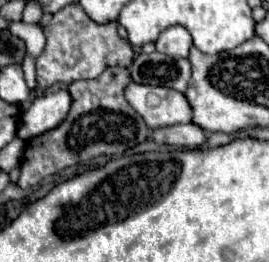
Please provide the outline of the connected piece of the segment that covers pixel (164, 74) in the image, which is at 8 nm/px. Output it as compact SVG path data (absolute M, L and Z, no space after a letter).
M153 52L153 54L139 54L133 60L129 72L137 82L169 86L179 92L185 92L191 76L191 64L187 58L171 58L161 52Z

